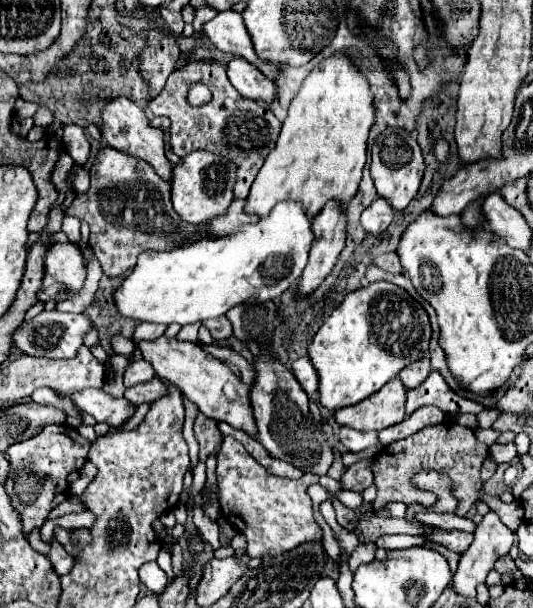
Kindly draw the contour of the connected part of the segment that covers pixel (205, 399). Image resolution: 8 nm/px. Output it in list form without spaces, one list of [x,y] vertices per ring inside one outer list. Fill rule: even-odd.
[[[161,336],[157,340],[135,342],[135,346],[141,350],[141,356],[153,366],[155,374],[179,386],[183,396],[187,396],[199,408],[201,414],[217,422],[227,422],[233,428],[245,430],[247,434],[255,436],[255,420],[249,404],[249,390],[247,386],[243,386],[241,378],[237,378],[229,370],[225,362],[217,360],[215,356],[211,356],[193,342],[183,342],[177,338]]]

